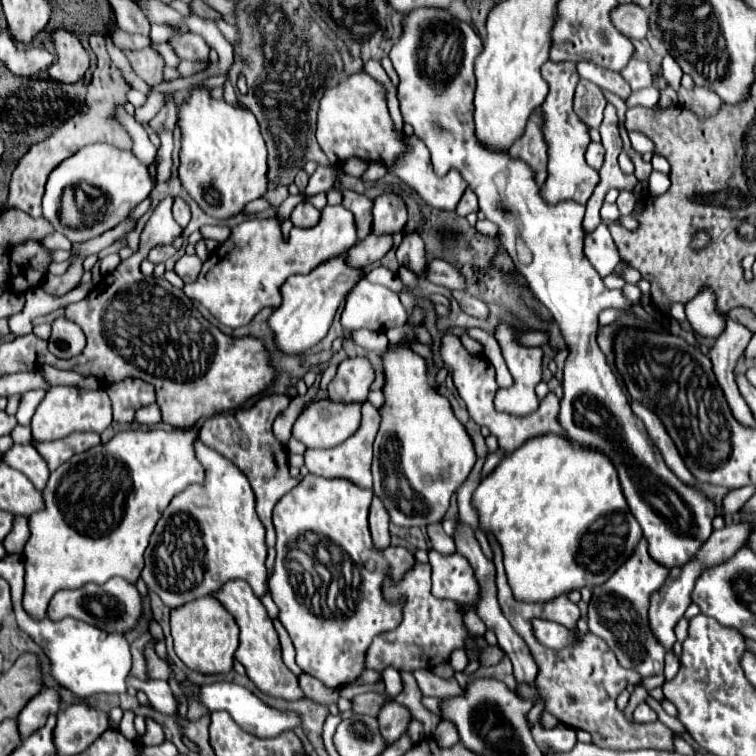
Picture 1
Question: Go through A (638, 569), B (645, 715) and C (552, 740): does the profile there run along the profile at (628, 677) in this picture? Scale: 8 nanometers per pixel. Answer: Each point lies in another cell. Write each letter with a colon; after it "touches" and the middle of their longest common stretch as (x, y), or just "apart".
A: touches (615, 654)
B: touches (645, 722)
C: touches (568, 725)

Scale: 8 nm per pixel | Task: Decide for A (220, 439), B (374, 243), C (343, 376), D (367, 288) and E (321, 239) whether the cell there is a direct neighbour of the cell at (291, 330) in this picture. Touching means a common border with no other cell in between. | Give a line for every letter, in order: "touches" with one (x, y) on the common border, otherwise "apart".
A: apart
B: touches (349, 264)
C: apart
D: touches (351, 288)
E: touches (303, 273)

